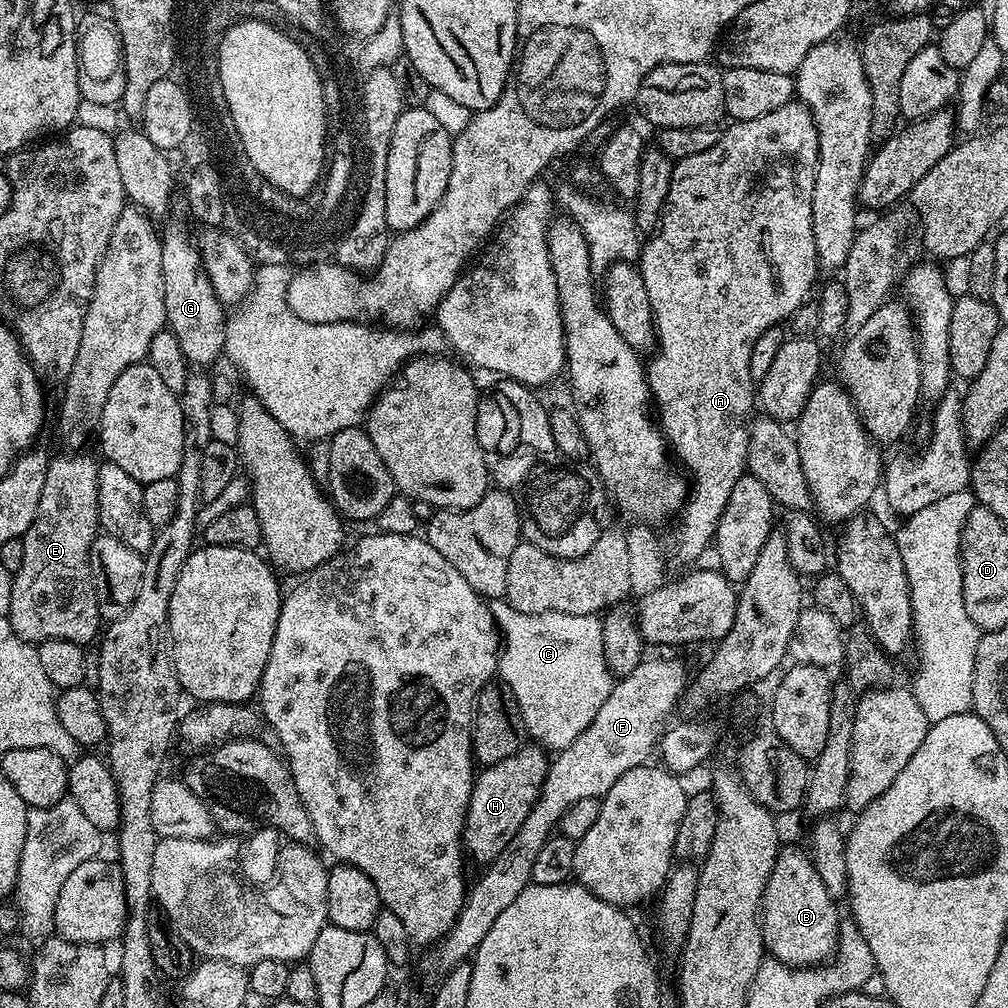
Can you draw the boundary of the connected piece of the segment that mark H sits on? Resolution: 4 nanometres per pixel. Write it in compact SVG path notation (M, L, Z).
M521 746L514 755L497 764L481 767L473 779L468 813L464 819L462 848L480 866L491 864L498 854L502 854L502 850L506 850L506 846L510 846L510 838L518 834L522 822L526 822L530 810L536 805L536 799L540 797L550 756L543 747L531 747Z

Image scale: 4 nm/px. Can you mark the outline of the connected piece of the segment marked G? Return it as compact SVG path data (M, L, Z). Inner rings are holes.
M178 226L161 233L163 272L163 305L166 309L165 323L178 338L183 356L196 368L206 368L223 355L225 346L226 310L216 297L212 283L202 278L204 262L191 240Z

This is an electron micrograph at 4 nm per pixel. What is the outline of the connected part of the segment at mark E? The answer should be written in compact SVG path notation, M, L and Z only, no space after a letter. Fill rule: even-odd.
M60 456L49 459L46 482L34 522L24 533L24 553L22 570L12 578L14 594L10 594L8 621L20 640L33 646L47 640L65 640L81 646L97 639L102 628L102 617L96 601L96 589L92 583L92 573L88 571L88 551L97 538L100 528L98 506L98 486L96 485L97 461L88 456Z

